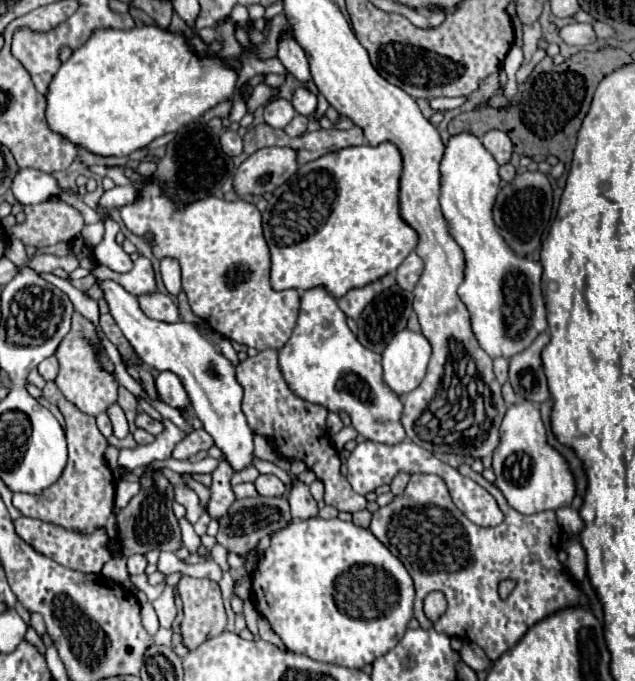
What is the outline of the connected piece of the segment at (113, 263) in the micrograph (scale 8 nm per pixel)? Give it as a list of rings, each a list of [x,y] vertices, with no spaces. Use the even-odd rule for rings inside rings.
[[[104,215],[104,227],[106,227],[106,233],[104,233],[104,239],[100,245],[96,245],[94,249],[94,255],[98,259],[98,263],[110,267],[112,271],[118,271],[118,273],[124,273],[124,271],[130,271],[132,269],[132,259],[130,255],[116,243],[116,235],[120,233],[120,227],[116,221],[112,221],[108,215]]]

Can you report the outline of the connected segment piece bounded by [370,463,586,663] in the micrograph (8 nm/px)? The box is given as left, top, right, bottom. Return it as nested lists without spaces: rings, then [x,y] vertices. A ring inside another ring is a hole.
[[[462,463],[458,473],[474,479],[496,499],[504,513],[500,525],[474,525],[452,503],[442,477],[416,473],[410,477],[402,495],[394,497],[372,515],[370,531],[408,569],[416,587],[414,617],[420,621],[420,627],[472,641],[480,645],[494,663],[520,641],[528,627],[564,607],[586,605],[586,597],[556,557],[562,531],[554,511],[522,515],[508,507],[500,489],[488,483],[480,473],[474,473],[470,465]],[[504,579],[514,579],[516,587],[506,599],[500,599],[498,583]],[[432,591],[444,593],[448,603],[448,609],[438,621],[430,621],[422,609],[426,595]]]

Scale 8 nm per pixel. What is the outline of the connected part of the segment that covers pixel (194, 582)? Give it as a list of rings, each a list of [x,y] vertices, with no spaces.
[[[182,577],[178,583],[178,591],[184,603],[184,619],[180,623],[180,635],[182,635],[182,645],[192,653],[198,645],[204,641],[212,639],[214,635],[220,635],[226,627],[226,613],[222,607],[222,595],[218,589],[218,583],[208,581],[208,579],[194,579],[194,577]]]

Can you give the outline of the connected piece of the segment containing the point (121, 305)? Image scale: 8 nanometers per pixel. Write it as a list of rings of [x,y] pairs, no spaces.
[[[112,279],[98,281],[104,299],[110,307],[110,315],[116,325],[122,329],[124,337],[130,341],[134,353],[156,371],[172,371],[182,381],[188,397],[192,401],[192,409],[198,419],[204,423],[204,429],[212,435],[216,447],[222,449],[224,457],[230,461],[234,471],[252,463],[252,429],[246,423],[242,413],[244,389],[236,381],[234,365],[192,325],[186,321],[164,323],[148,319],[132,293],[120,287]]]

